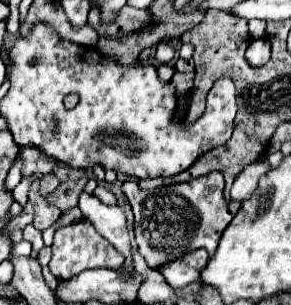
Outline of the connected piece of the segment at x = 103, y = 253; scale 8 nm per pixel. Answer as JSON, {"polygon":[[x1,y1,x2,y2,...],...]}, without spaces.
{"polygon":[[81,219,73,225,61,227,55,231,53,239,53,257,49,261,51,273,57,279,69,279,75,277,77,273,93,267,107,267,107,269,119,269,123,265,123,255,105,239,97,233,97,229,91,225,91,221]]}

